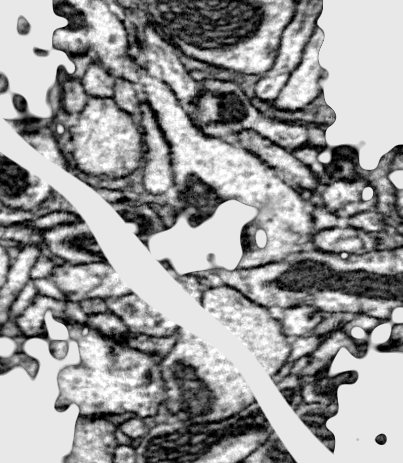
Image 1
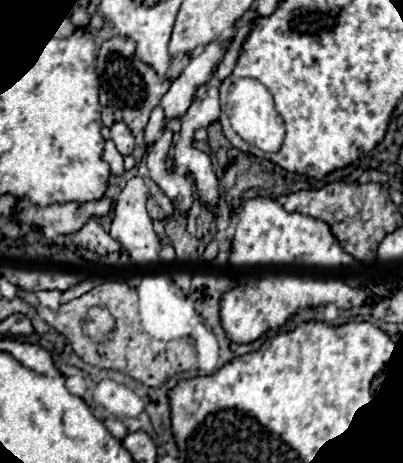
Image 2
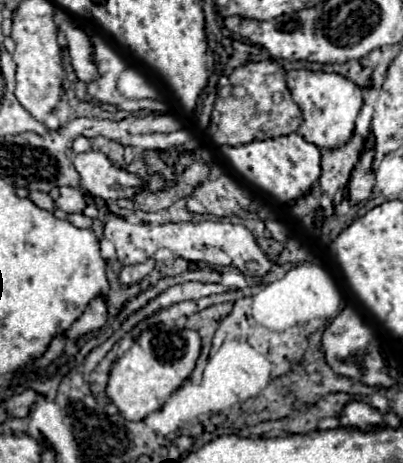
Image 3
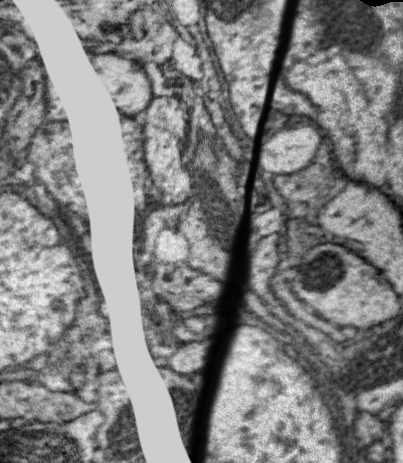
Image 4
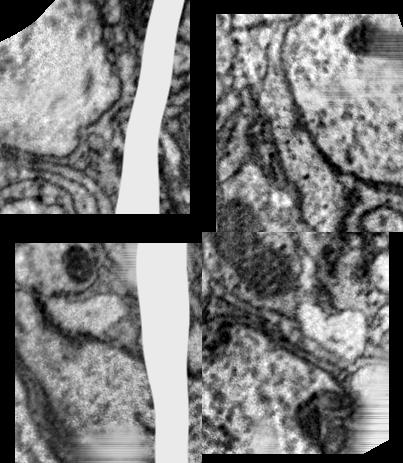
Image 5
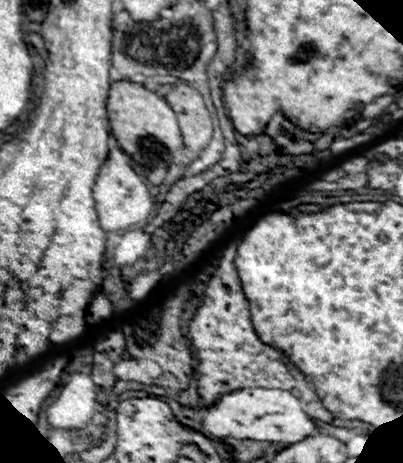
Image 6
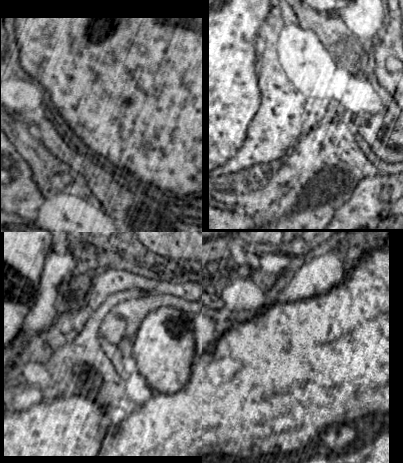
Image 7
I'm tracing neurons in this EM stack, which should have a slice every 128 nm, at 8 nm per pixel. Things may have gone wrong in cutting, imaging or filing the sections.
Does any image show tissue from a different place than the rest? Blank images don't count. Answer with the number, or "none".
1

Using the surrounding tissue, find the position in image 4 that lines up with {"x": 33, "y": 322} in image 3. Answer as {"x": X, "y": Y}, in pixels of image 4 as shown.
{"x": 292, "y": 405}

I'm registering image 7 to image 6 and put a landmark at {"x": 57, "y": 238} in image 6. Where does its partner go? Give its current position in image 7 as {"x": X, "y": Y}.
{"x": 282, "y": 354}

